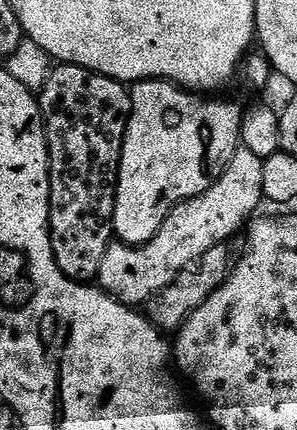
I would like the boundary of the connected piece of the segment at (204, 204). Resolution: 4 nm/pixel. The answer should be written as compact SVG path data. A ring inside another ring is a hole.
M246 147L236 149L234 158L230 158L230 166L202 194L184 200L162 222L158 234L150 238L150 242L133 246L113 242L106 250L106 258L102 258L102 270L98 277L99 287L103 288L116 300L133 306L147 305L166 286L170 286L178 278L178 274L187 272L201 260L214 246L228 244L236 231L243 229L257 215L260 204L265 203L262 190L262 166L264 161Z

